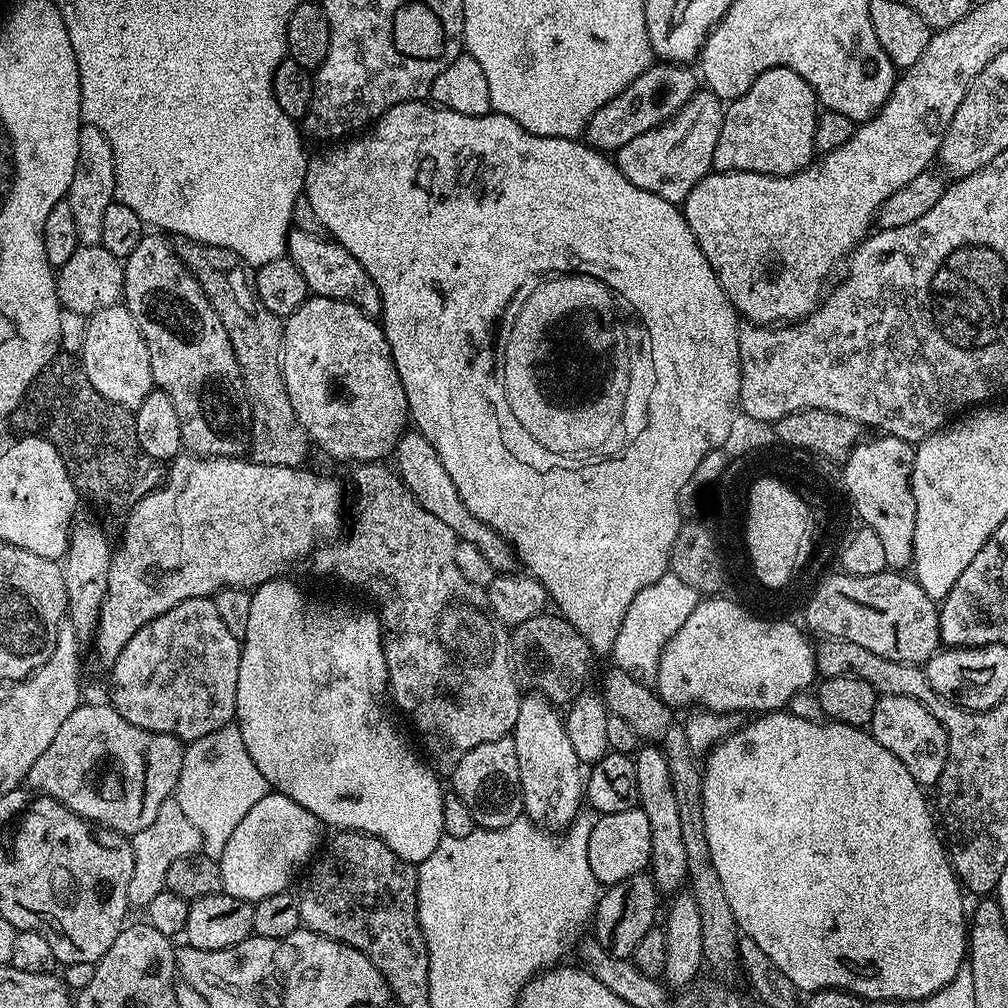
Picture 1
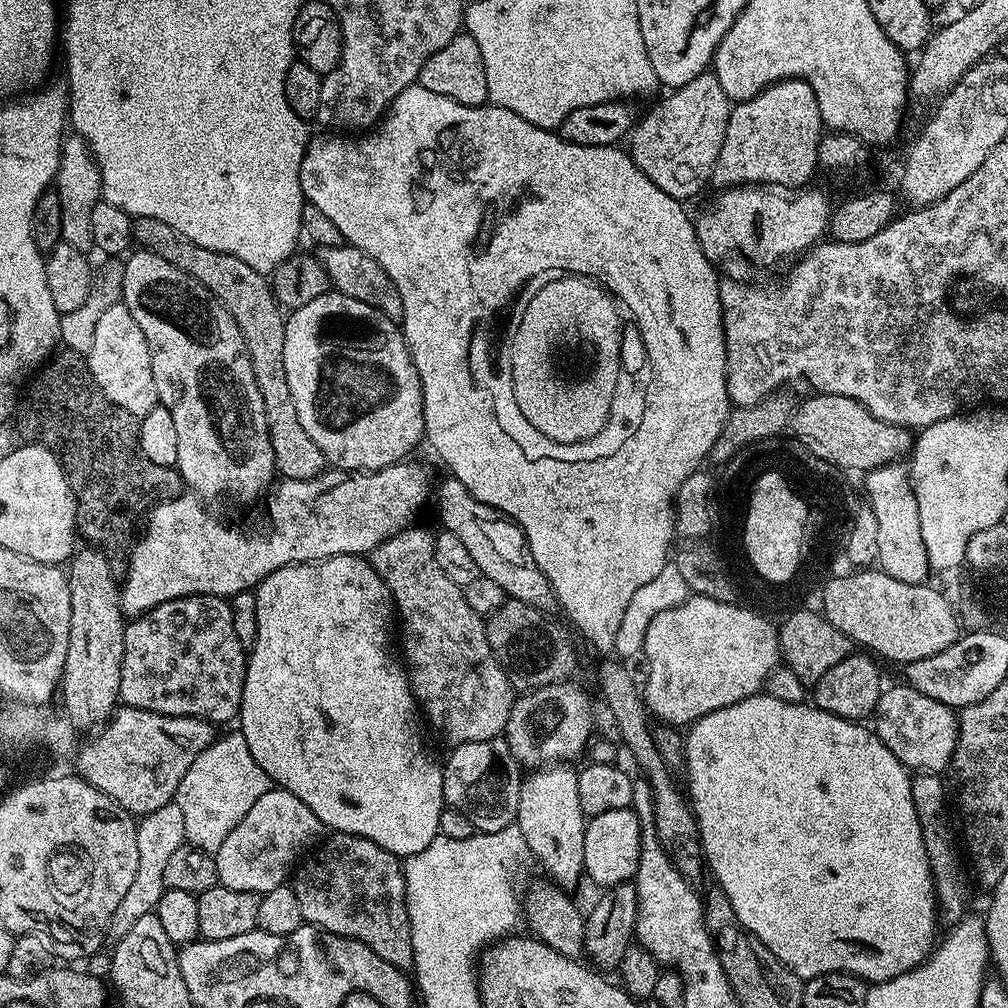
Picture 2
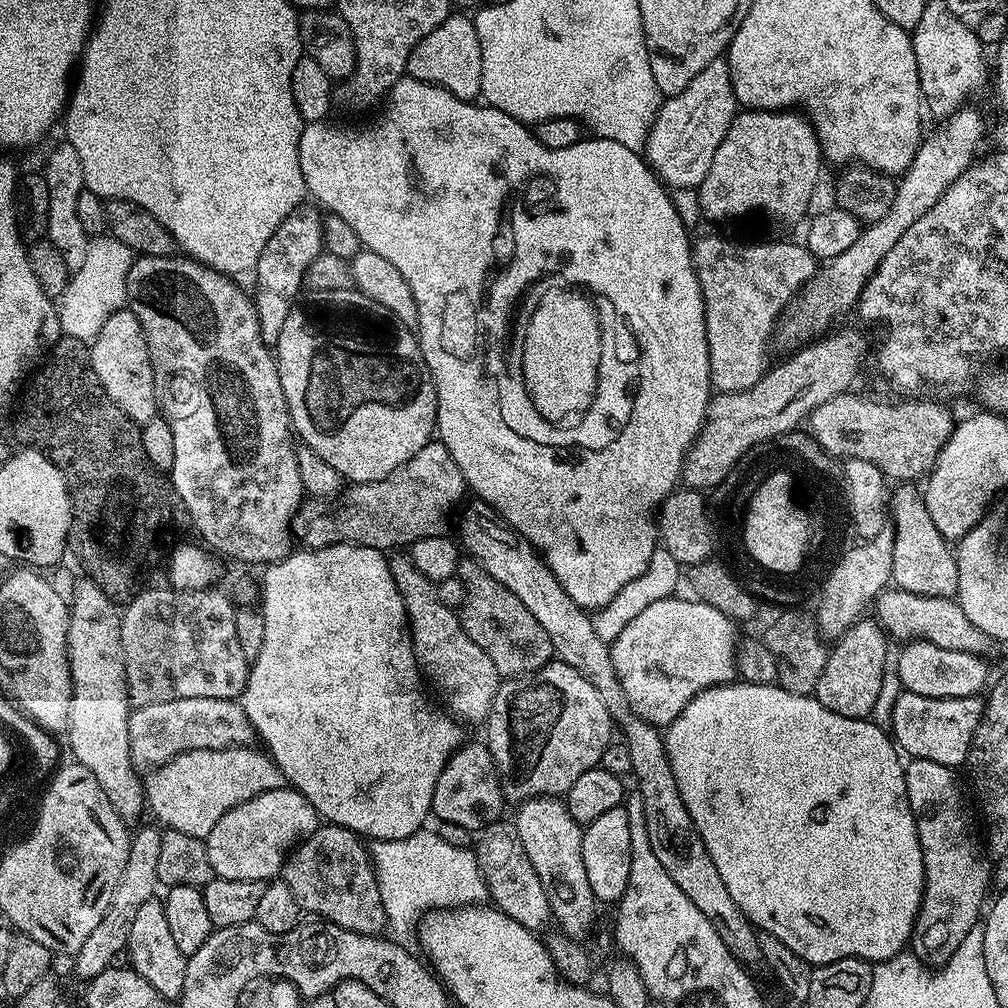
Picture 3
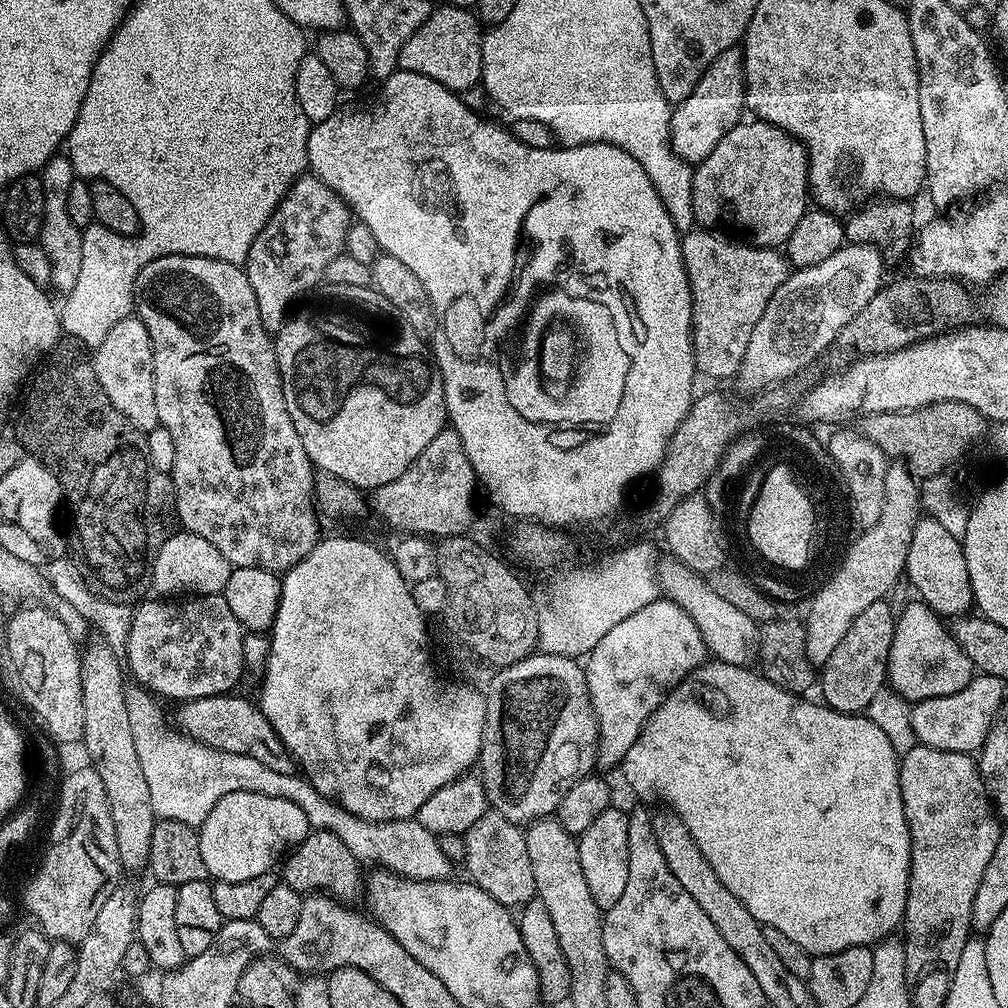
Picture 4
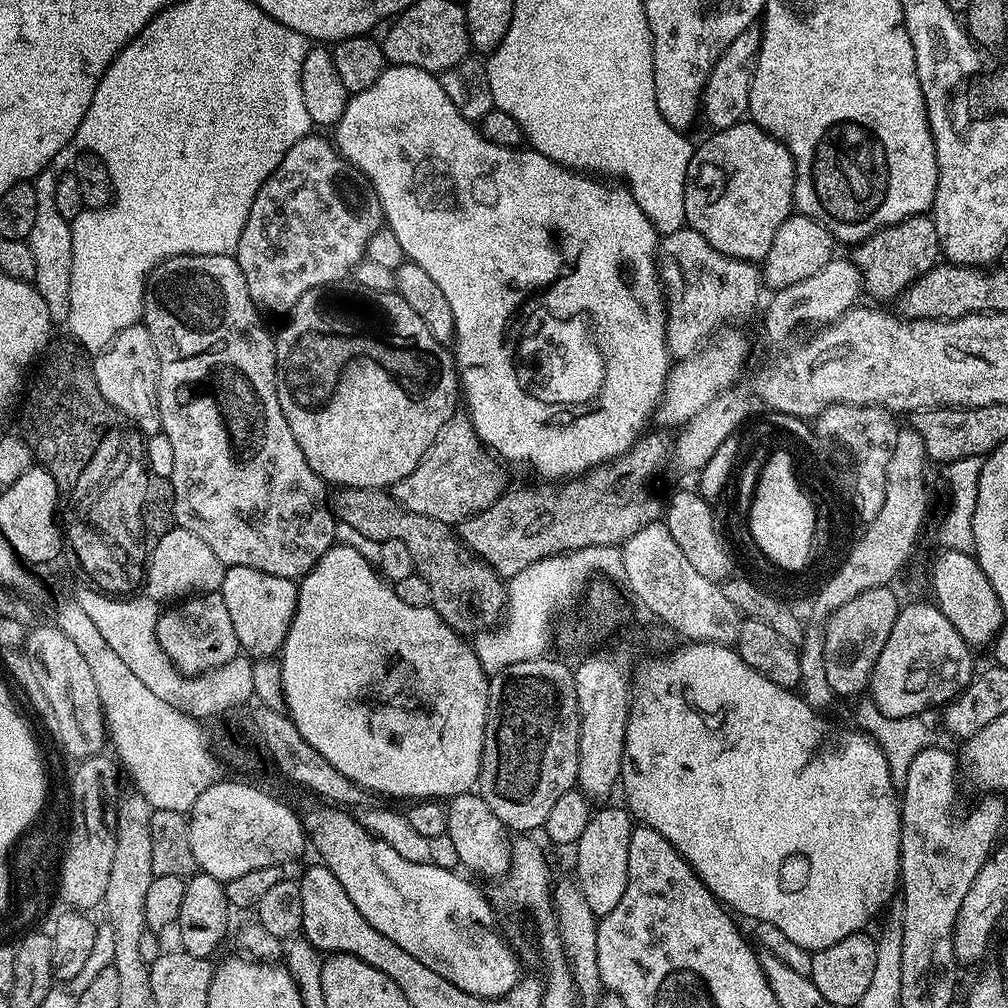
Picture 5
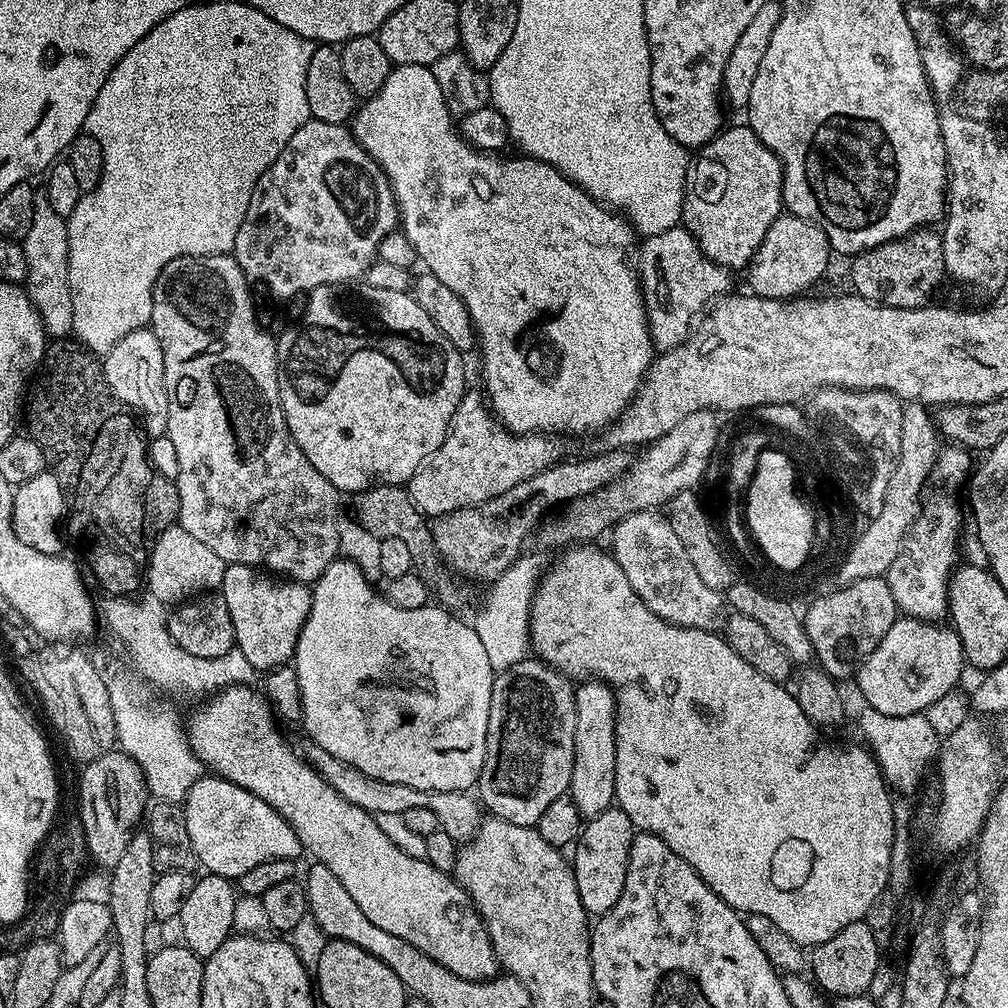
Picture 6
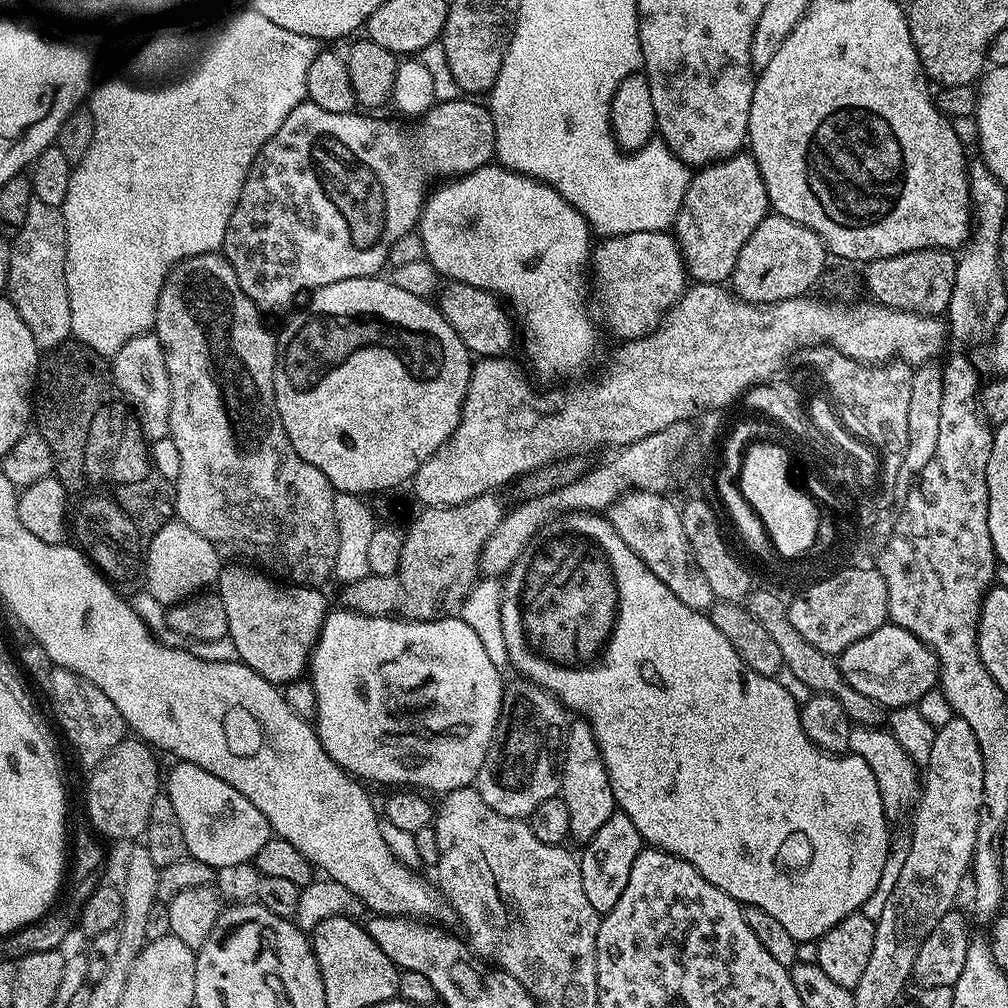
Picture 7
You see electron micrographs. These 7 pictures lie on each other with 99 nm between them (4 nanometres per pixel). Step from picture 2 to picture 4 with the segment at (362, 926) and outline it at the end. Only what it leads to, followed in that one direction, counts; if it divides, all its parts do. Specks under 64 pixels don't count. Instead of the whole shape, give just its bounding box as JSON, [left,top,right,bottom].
[282,831,366,902]

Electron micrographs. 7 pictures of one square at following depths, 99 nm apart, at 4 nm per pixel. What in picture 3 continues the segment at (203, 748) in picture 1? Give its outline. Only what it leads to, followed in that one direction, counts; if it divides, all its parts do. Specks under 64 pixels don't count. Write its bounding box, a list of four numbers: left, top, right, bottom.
[146,746,286,838]

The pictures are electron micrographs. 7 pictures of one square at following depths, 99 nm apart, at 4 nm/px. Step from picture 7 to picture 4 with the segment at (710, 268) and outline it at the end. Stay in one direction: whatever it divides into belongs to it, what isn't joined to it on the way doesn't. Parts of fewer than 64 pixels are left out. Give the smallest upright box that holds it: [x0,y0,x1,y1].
[692,118,810,248]

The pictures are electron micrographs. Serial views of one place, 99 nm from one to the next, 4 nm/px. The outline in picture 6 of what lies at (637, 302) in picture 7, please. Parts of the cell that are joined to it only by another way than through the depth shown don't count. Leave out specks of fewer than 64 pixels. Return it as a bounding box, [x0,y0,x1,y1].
[638,226,733,353]

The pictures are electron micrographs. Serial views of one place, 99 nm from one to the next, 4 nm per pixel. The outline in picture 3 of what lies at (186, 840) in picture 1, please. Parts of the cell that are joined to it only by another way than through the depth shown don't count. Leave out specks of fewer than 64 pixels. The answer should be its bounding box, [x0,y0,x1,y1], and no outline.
[75,827,162,982]

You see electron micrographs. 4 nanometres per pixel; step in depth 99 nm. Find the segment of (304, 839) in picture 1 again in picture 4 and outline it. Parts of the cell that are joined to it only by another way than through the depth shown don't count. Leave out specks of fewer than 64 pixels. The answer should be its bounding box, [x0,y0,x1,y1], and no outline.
[198,792,310,882]

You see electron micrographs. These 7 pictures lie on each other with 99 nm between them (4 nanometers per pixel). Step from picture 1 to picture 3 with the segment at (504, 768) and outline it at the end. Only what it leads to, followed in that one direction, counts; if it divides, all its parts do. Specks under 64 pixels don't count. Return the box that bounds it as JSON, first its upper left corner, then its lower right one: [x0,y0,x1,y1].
[431,743,502,830]

